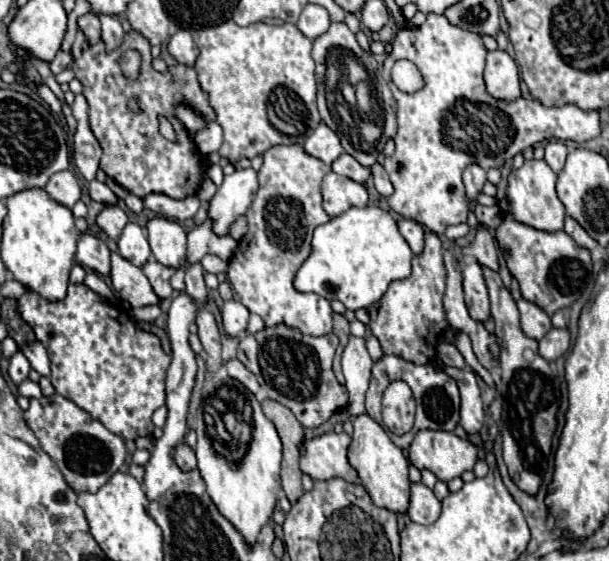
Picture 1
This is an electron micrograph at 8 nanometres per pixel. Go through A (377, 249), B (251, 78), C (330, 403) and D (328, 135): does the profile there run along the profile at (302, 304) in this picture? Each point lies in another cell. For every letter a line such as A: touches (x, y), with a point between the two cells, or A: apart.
A: touches (302, 263)
B: touches (281, 144)
C: touches (299, 330)
D: touches (314, 156)

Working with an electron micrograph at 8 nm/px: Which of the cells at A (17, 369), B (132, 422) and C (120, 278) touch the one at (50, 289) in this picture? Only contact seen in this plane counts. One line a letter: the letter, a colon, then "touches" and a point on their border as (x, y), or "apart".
A: apart
B: touches (46, 298)
C: apart

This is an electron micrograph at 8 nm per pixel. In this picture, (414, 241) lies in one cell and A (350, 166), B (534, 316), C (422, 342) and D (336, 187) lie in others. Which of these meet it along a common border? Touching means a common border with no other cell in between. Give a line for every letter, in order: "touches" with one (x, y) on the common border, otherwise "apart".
A: apart
B: apart
C: touches (423, 243)
D: apart

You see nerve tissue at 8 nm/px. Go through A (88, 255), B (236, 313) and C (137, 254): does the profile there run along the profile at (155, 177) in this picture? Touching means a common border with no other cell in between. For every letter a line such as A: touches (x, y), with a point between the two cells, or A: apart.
A: apart
B: apart
C: apart

